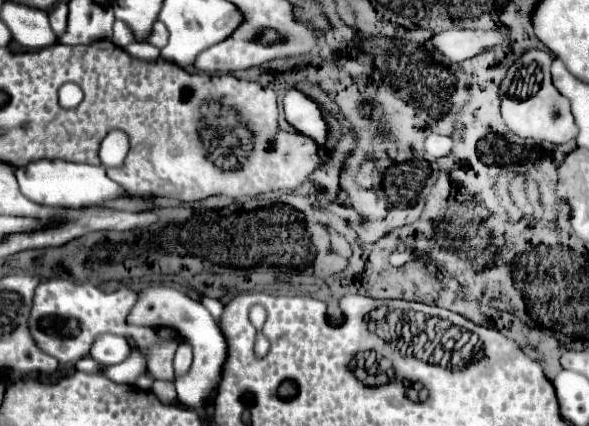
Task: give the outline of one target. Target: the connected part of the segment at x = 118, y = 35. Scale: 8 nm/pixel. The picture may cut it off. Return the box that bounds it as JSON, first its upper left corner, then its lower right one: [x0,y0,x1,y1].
[112,20,136,47]

